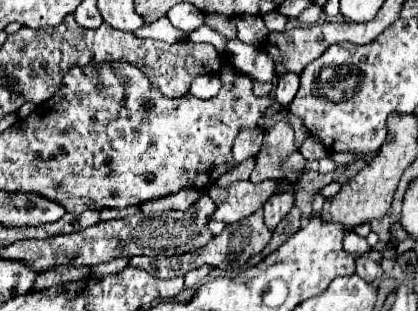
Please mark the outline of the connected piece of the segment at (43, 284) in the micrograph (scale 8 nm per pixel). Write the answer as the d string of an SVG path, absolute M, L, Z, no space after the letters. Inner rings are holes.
M72 264L55 266L38 275L31 292L43 291L67 281L88 280L90 276L91 269L88 266L75 267Z

